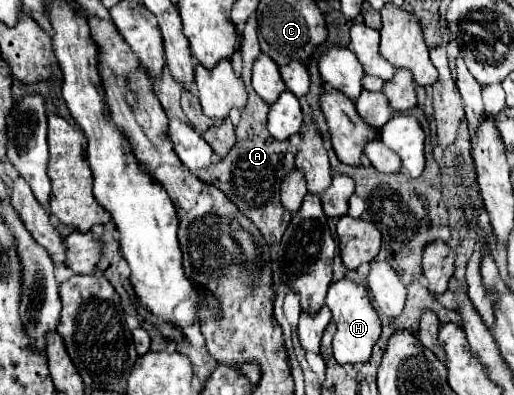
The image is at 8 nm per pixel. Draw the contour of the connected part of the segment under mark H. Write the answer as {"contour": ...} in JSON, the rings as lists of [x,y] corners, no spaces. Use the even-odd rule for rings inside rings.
{"contour":[[[342,279],[342,281],[336,281],[330,285],[324,303],[330,307],[332,317],[338,325],[338,331],[336,331],[334,343],[332,343],[336,361],[340,365],[366,363],[372,355],[372,347],[378,343],[380,333],[382,333],[382,323],[380,323],[380,317],[372,305],[368,289],[360,283],[350,281],[350,279]]]}

